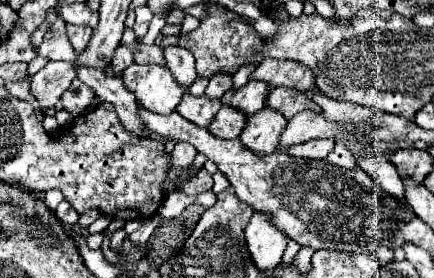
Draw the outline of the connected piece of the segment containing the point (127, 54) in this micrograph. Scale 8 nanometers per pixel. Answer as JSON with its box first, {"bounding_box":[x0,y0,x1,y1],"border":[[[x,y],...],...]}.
{"bounding_box":[109,44,135,76],"border":[[[119,44],[117,50],[115,50],[113,56],[111,56],[111,62],[109,62],[109,66],[113,66],[113,72],[121,76],[123,70],[135,62],[135,60],[133,60],[133,54],[135,54],[133,48],[127,48],[127,46]]]}

